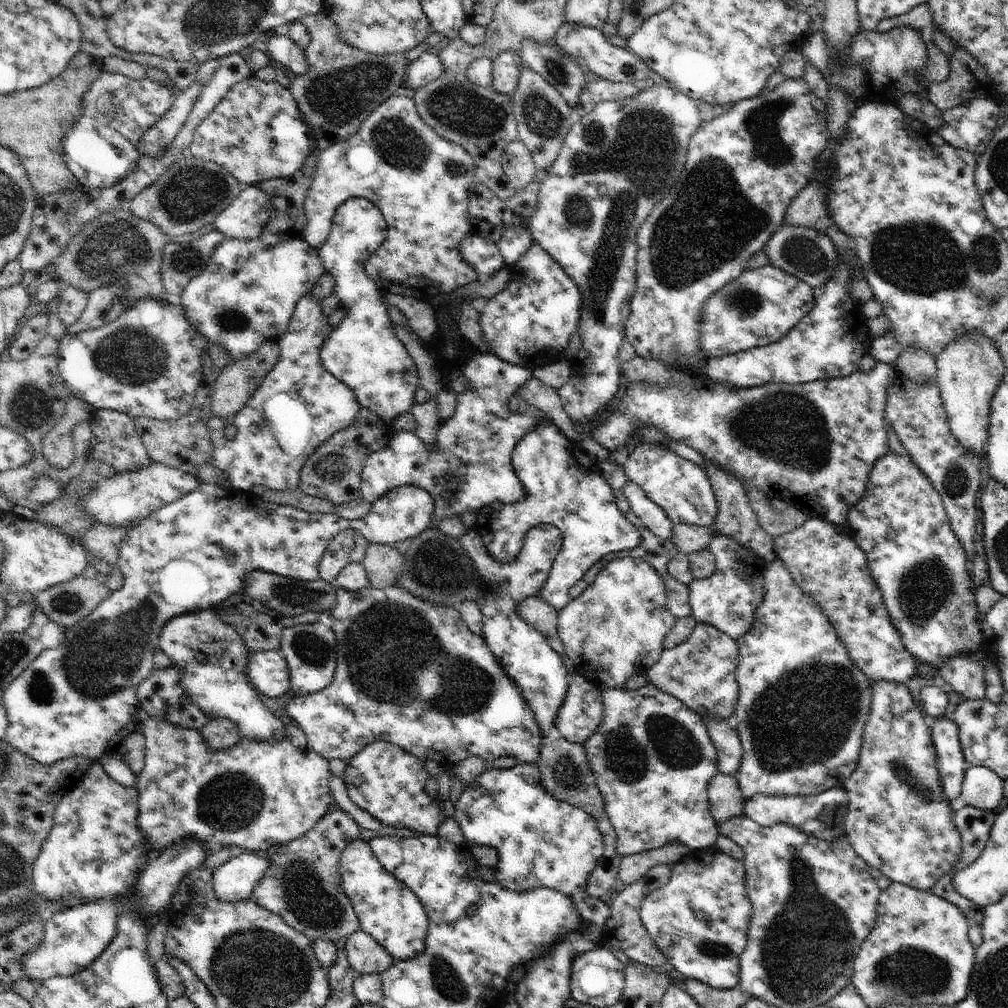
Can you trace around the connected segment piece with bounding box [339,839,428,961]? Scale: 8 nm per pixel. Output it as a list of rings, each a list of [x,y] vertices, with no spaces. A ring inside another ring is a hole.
[[[363,839],[348,844],[341,854],[339,865],[341,884],[346,896],[350,899],[353,911],[359,918],[360,929],[372,936],[395,961],[416,958],[424,950],[424,946],[426,946],[424,942],[426,942],[428,934],[428,916],[416,894],[405,884],[396,880],[394,875],[380,864],[380,860],[374,856],[370,844]]]

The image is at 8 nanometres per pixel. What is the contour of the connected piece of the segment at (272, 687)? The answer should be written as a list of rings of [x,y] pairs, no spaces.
[[[280,649],[252,651],[250,656],[246,672],[256,692],[270,698],[280,698],[290,691],[290,670]]]

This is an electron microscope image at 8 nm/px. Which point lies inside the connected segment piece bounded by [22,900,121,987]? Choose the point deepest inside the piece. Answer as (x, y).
(74, 938)

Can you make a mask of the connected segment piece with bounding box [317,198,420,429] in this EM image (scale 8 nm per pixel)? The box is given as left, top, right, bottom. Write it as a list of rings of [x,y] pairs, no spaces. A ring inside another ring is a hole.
[[[366,198],[348,199],[336,209],[330,236],[317,250],[324,264],[324,270],[336,280],[333,292],[336,292],[341,308],[346,310],[346,317],[340,322],[339,327],[332,330],[328,340],[324,340],[324,346],[320,350],[322,366],[354,392],[361,408],[372,410],[384,422],[384,426],[392,429],[397,417],[410,413],[415,403],[416,389],[420,385],[416,362],[406,351],[404,344],[394,336],[392,321],[388,316],[388,305],[384,304],[385,293],[378,290],[378,284],[364,270],[366,260],[370,259],[384,244],[387,228],[388,224],[384,220],[384,214],[370,200]]]

